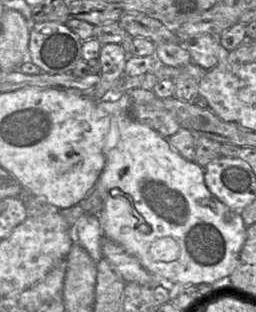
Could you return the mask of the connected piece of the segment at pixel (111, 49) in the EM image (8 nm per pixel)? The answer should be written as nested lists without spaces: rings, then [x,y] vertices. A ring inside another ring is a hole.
[[[104,44],[101,47],[99,61],[101,63],[100,85],[94,91],[93,100],[101,100],[110,90],[117,90],[117,81],[125,74],[127,55],[120,44]]]

